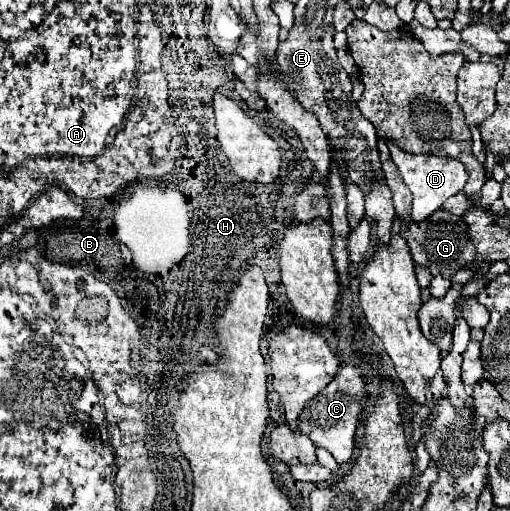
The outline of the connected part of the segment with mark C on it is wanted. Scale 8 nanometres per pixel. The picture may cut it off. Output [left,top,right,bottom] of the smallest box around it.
[299,364,367,464]

